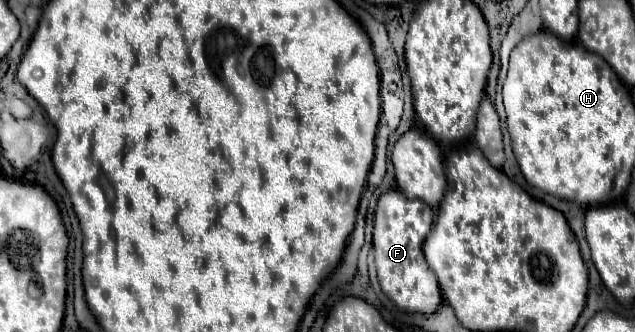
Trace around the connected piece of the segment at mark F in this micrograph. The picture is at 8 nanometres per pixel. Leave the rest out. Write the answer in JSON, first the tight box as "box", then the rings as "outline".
{"box":[373,189,441,313],"outline":[[[389,189],[377,201],[373,251],[377,277],[383,293],[405,313],[433,313],[441,303],[441,289],[435,273],[423,257],[423,241],[433,225],[433,209],[419,199],[407,199],[401,189]]]}

